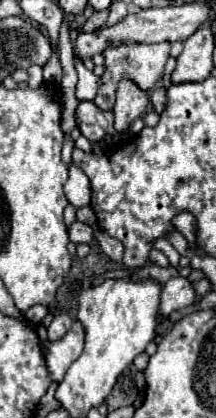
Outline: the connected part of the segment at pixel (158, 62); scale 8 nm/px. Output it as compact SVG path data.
M155 43L155 45L121 45L121 47L111 47L105 53L105 73L101 77L103 81L103 89L99 89L97 97L93 99L93 103L99 109L111 109L115 103L115 89L121 77L129 77L131 81L135 81L143 91L149 91L151 87L155 87L155 83L161 79L163 75L163 67L169 59L169 43Z

